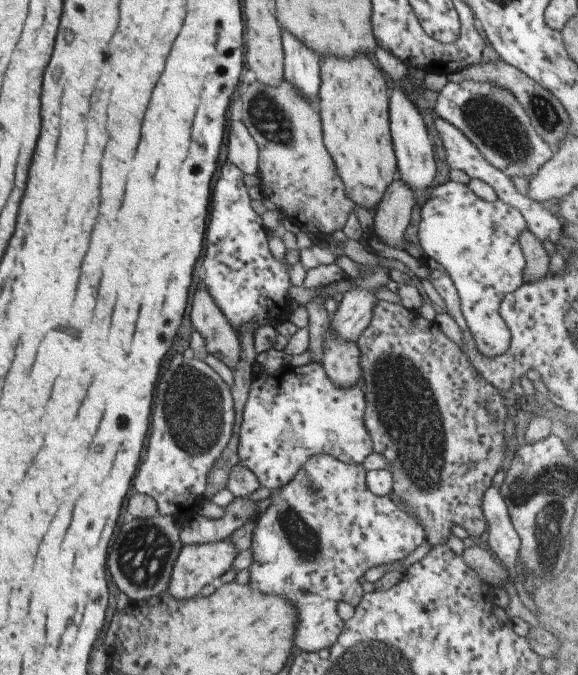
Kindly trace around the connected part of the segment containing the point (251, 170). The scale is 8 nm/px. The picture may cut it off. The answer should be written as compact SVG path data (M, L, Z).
M230 121L228 132L227 160L244 174L255 174L259 170L259 152L256 141L250 136L243 121Z

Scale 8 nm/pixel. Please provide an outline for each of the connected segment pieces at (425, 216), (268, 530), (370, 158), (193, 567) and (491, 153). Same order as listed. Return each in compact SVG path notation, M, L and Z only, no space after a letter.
M452 180L446 182L445 184L436 186L434 190L432 190L431 197L426 200L426 203L421 208L418 230L419 245L424 249L425 256L428 256L428 258L432 258L432 260L438 262L441 268L450 275L450 278L454 283L456 293L460 297L461 311L463 312L465 323L468 325L469 331L471 332L474 344L476 345L478 352L489 359L496 359L500 355L503 355L509 348L509 345L511 346L511 332L508 325L504 322L499 310L504 297L507 294L514 292L517 288L520 288L520 286L524 284L523 274L526 268L526 261L519 243L519 236L526 228L528 228L527 222L525 221L523 214L519 210L516 210L516 208L512 208L500 199L496 199L491 202L486 201L478 197L470 189L470 187L468 187L468 185Z
M317 454L311 456L304 466L296 473L296 476L280 489L274 490L271 494L273 497L272 504L266 510L257 516L255 521L255 529L251 549L253 552L253 563L249 566L250 581L249 589L254 589L264 594L280 595L285 599L290 599L293 602L293 607L297 608L297 631L295 634L295 646L298 650L303 651L321 651L330 648L339 639L340 633L343 631L345 622L338 615L336 606L338 602L348 602L355 607L363 597L362 584L360 577L365 576L366 572L380 565L389 565L396 561L404 560L412 551L415 551L425 540L425 530L420 523L413 517L408 516L405 512L398 509L396 504L388 497L388 495L378 496L369 490L366 482L367 471L360 466L346 464L345 462L336 460L329 454Z
M358 53L354 58L341 59L328 56L321 59L320 86L316 104L321 116L323 143L338 166L337 171L344 183L345 193L355 204L367 209L378 206L387 186L398 176L397 160L388 124L389 95L390 90L382 69L375 66L368 55Z
M230 537L215 543L183 545L171 574L171 583L166 591L177 599L196 596L206 584L214 582L217 577L220 578L227 570L230 570L236 555L237 546Z
M464 80L447 82L436 99L433 111L471 140L481 155L507 177L532 179L554 150L535 131L531 117L512 92L489 82Z

